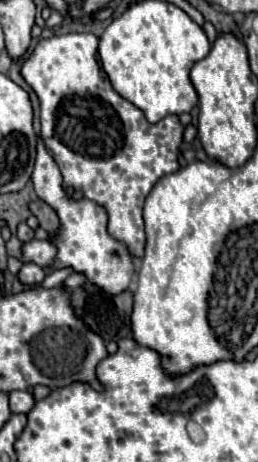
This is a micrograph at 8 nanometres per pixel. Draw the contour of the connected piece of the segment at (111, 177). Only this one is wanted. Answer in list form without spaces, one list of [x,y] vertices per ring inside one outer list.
[[[68,33],[42,39],[32,55],[22,65],[22,75],[26,83],[34,89],[40,99],[40,121],[42,121],[42,139],[58,163],[64,187],[82,191],[86,199],[96,201],[108,213],[108,233],[126,245],[132,257],[144,257],[144,221],[142,205],[154,183],[180,169],[178,155],[184,135],[184,125],[178,115],[168,115],[158,123],[148,123],[144,113],[134,107],[130,101],[120,97],[110,85],[106,73],[98,63],[98,37],[92,33]]]

